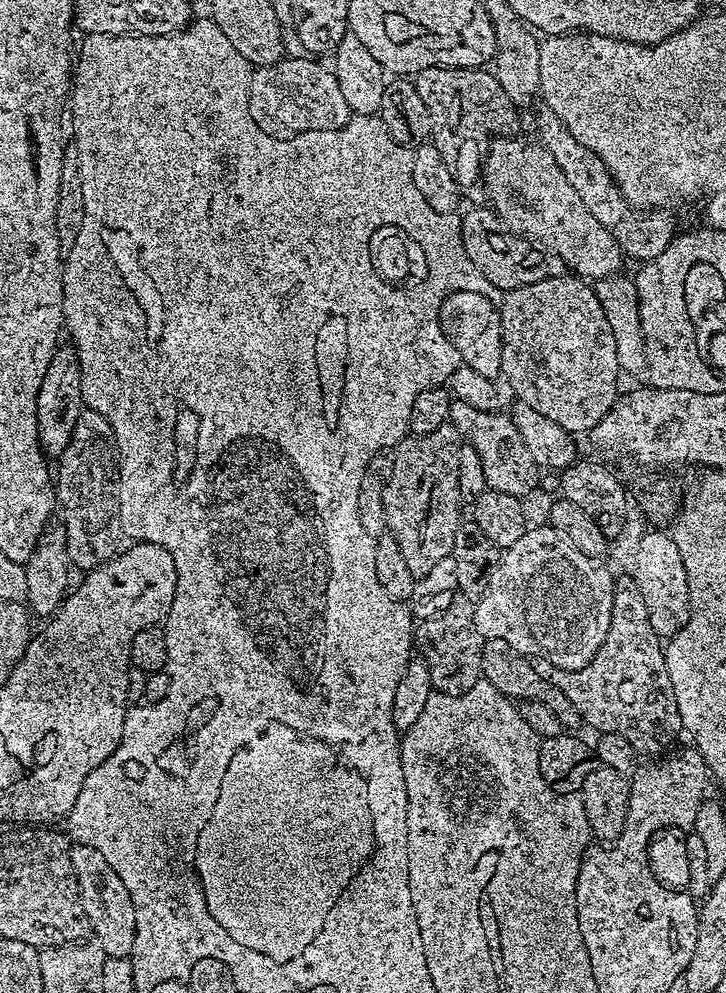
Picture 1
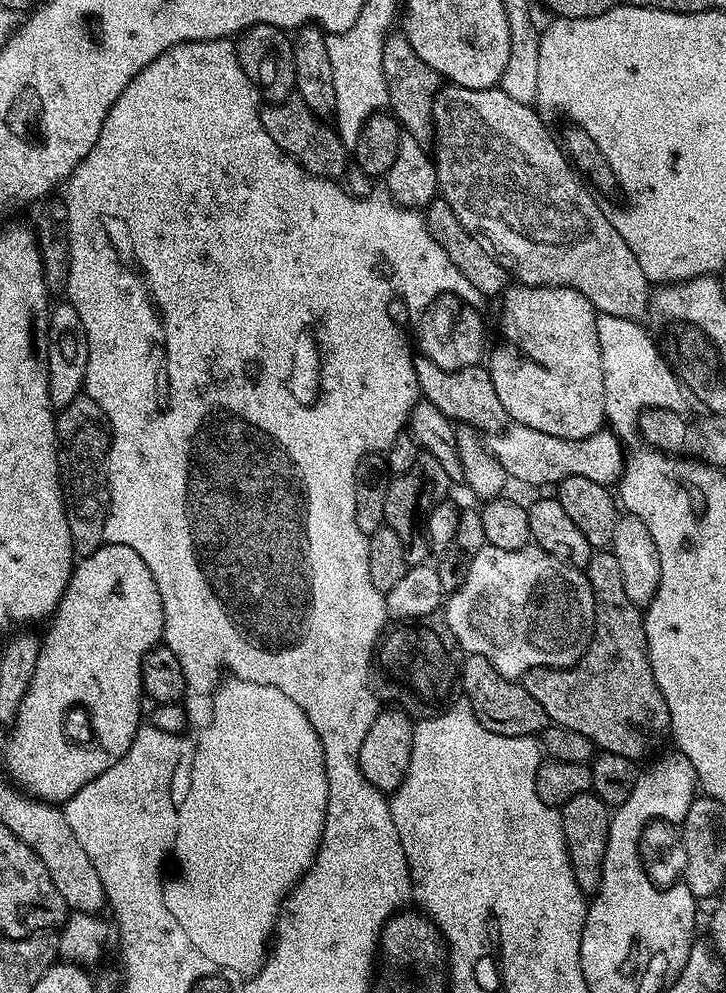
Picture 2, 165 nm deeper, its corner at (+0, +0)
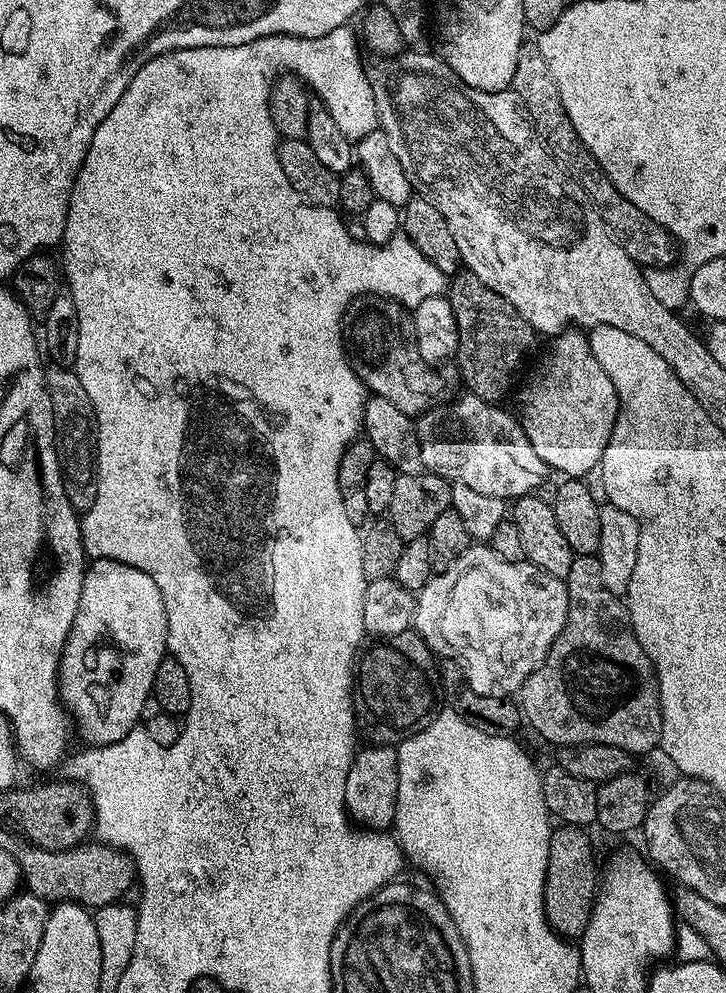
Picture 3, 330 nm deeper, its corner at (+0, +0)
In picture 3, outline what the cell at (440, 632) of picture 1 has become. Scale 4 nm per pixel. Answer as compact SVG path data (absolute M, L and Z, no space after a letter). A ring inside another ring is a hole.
M409 630L377 639L372 645L365 647L359 653L354 664L354 707L356 710L356 727L359 735L364 736L369 745L387 744L399 745L407 736L413 736L424 729L425 721L433 715L432 703L436 700L436 688L432 685L432 675L436 672L437 657L428 648L423 639L415 631Z

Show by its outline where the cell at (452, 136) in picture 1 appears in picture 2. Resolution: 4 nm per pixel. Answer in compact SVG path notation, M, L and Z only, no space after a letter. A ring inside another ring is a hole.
M390 34L382 46L382 74L386 78L388 91L388 108L391 115L407 135L413 136L419 144L431 145L434 140L432 126L432 102L442 87L442 78L418 54L414 54L414 46L403 34Z

